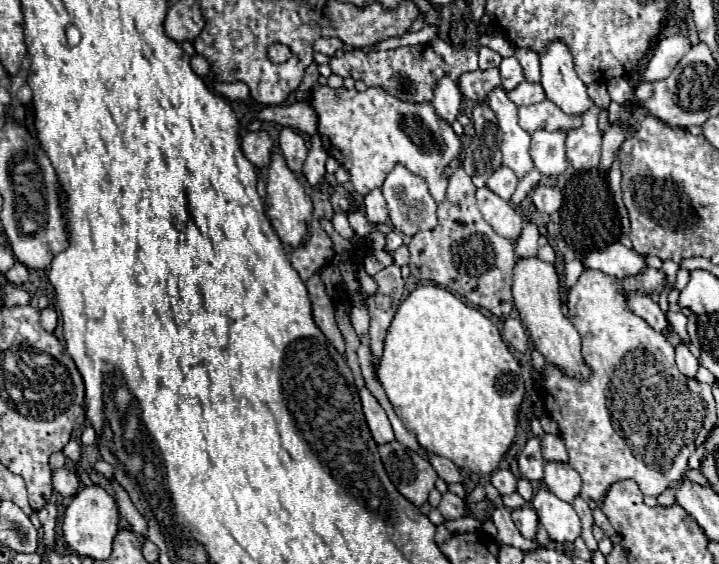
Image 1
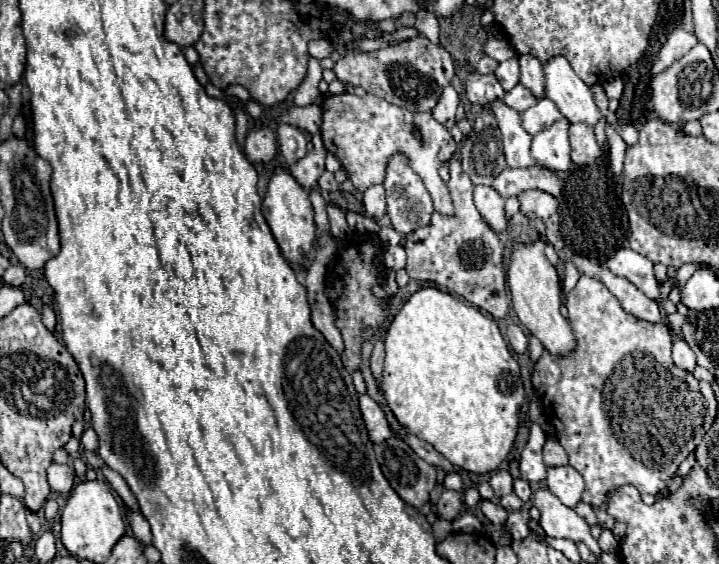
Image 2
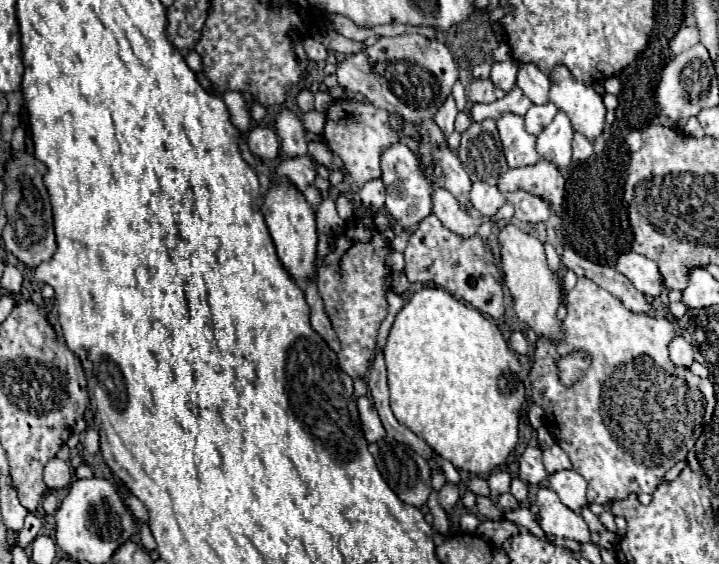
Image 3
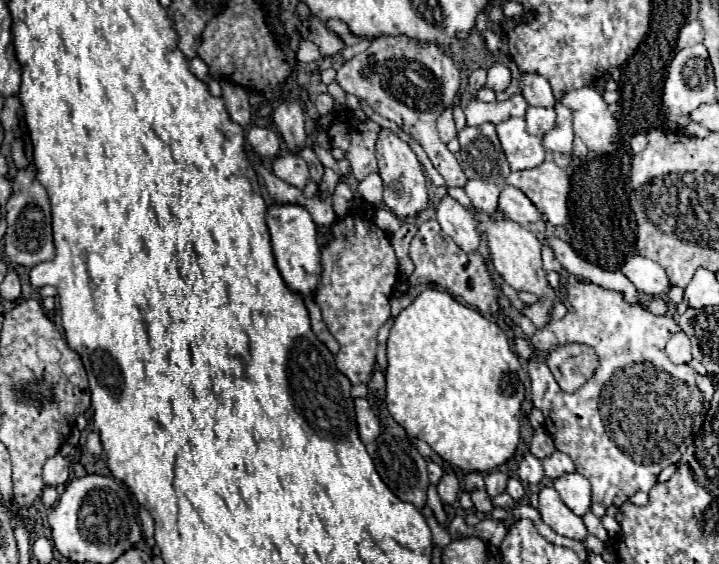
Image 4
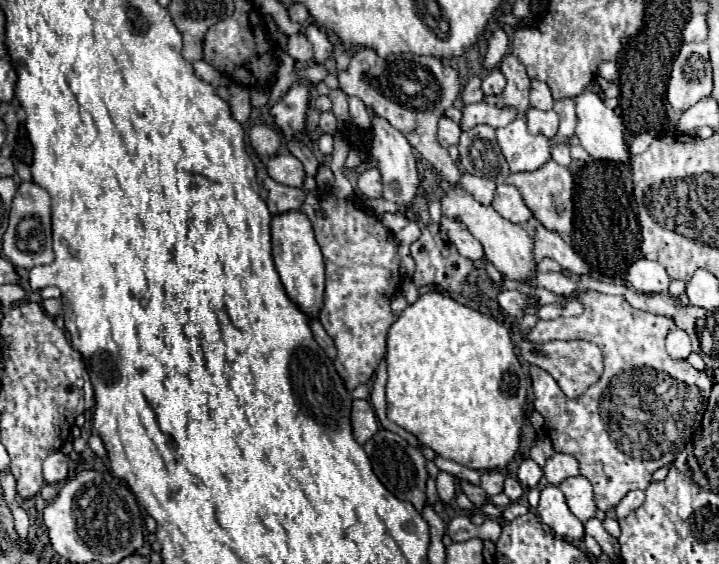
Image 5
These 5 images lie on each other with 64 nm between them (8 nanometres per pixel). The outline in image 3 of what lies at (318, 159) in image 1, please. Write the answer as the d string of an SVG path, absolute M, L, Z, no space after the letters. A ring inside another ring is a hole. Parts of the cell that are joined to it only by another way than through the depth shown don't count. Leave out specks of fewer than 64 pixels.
M308 154L298 158L286 158L278 166L278 176L288 178L298 190L304 192L310 184L314 184L314 178L316 178L314 158L310 158Z

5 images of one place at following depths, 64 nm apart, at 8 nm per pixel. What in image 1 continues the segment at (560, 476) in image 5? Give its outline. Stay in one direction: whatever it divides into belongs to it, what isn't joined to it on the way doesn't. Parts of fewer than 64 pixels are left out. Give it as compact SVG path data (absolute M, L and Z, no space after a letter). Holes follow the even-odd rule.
M544 434L542 436L542 456L544 460L554 460L554 462L568 462L568 452L558 434Z

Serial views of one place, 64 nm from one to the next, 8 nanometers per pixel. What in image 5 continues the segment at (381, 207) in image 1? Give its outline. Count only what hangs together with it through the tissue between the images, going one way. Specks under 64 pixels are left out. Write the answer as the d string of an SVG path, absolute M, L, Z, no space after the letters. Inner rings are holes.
M376 168L358 176L358 190L366 198L380 198L382 196L382 176Z

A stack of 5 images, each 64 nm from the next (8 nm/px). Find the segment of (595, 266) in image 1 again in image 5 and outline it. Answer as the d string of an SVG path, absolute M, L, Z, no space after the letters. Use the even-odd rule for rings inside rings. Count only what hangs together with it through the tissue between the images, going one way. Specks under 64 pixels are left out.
M638 258L636 262L632 262L626 272L626 282L630 282L638 292L644 294L660 294L670 286L670 278L664 266L646 258Z

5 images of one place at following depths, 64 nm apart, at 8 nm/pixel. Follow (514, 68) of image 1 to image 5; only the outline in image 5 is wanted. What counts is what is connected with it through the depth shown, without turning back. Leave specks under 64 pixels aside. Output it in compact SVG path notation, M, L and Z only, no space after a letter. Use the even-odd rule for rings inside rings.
M496 68L496 70L492 70L486 78L484 78L484 82L482 82L482 90L484 90L484 94L502 94L502 90L504 90L504 86L506 86L506 78L504 78L504 74Z

